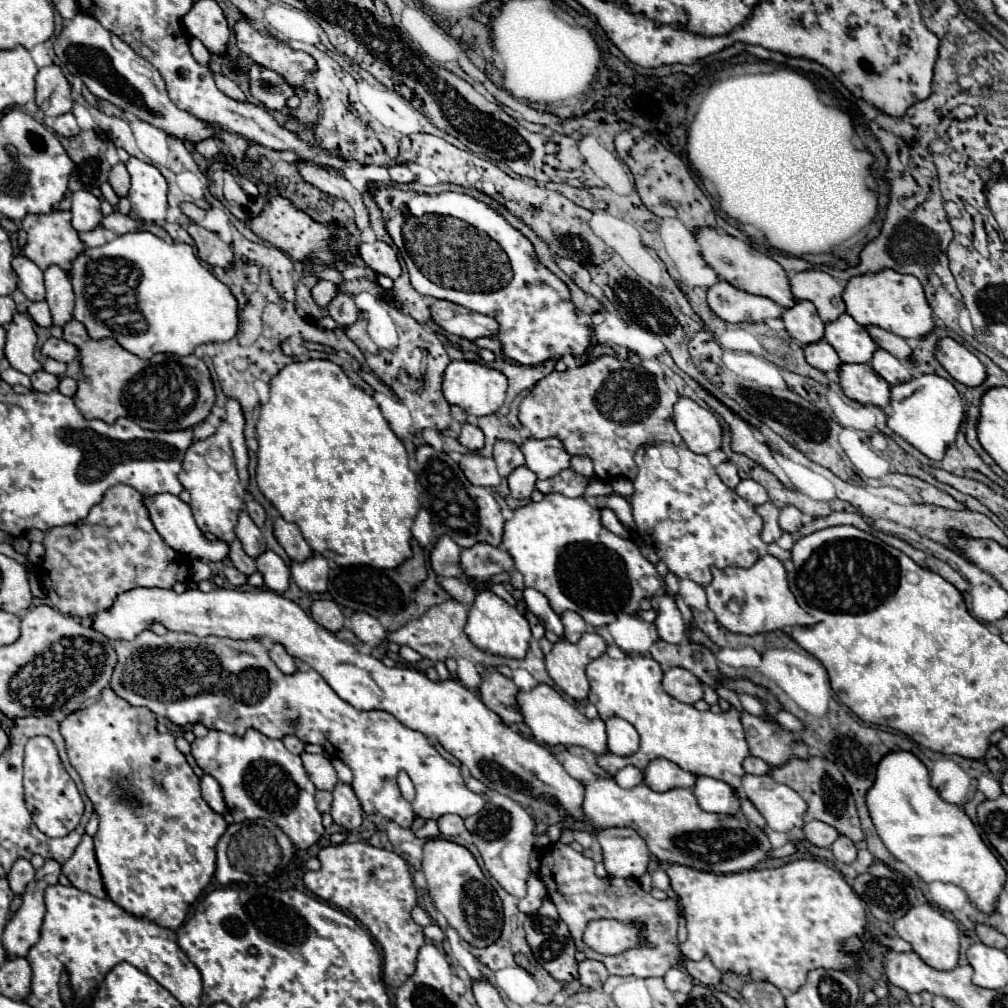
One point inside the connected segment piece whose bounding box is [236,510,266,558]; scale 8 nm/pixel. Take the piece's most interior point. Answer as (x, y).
(248, 533)

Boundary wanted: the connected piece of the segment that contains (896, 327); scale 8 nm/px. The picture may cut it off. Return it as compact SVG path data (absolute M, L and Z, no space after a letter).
M886 268L876 274L854 276L848 280L842 298L846 304L846 312L860 326L876 324L902 338L922 338L934 328L932 310L924 298L924 290L922 290L918 278L914 278L910 274L898 274L890 268Z

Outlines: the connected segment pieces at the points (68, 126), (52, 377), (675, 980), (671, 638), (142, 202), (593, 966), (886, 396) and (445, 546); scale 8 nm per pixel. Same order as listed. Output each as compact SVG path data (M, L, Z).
M62 114L62 116L58 116L56 120L54 120L54 132L56 134L60 134L60 136L74 136L74 134L78 134L80 132L80 128L78 128L78 124L76 124L76 118L74 118L74 114Z
M46 370L34 372L30 376L30 380L32 380L32 390L36 390L36 392L52 392L58 388L58 382L60 382L60 378L56 374L50 374Z
M670 968L666 974L664 974L664 982L666 982L666 988L672 990L672 992L684 992L684 994L690 994L694 982L690 978L690 974L686 974L686 970L682 968Z
M664 594L660 598L658 618L656 618L658 636L670 644L680 644L686 640L686 622L672 596Z
M130 158L126 162L130 172L130 192L128 198L132 202L132 210L144 222L164 222L168 212L168 184L160 170L144 160Z
M582 960L580 962L580 982L584 986L596 986L596 984L604 984L606 978L608 978L608 970L606 966L602 966L602 962L598 960Z
M840 364L838 368L840 388L852 400L862 404L874 404L886 408L890 404L890 384L872 370L870 364L854 366L854 364Z
M442 536L438 540L438 544L434 546L434 550L432 550L432 556L430 556L434 572L438 576L444 576L444 578L464 576L462 566L458 566L460 552L462 552L462 548L450 536Z

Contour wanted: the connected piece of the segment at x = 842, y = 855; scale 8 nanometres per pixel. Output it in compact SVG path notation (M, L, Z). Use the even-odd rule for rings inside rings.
M840 836L834 844L832 844L832 852L834 852L834 856L836 856L836 860L840 860L840 862L844 862L844 864L852 864L854 860L856 860L856 846L854 846L854 842L850 840L850 838L846 838L846 836Z

